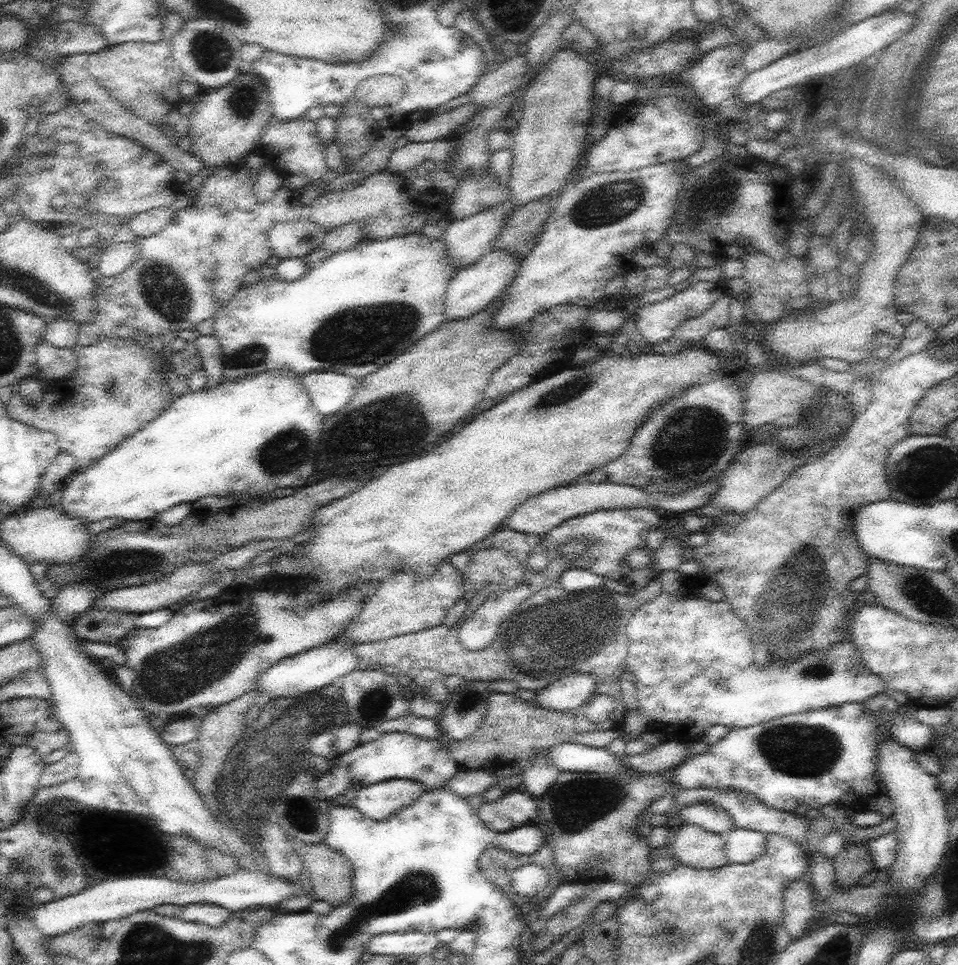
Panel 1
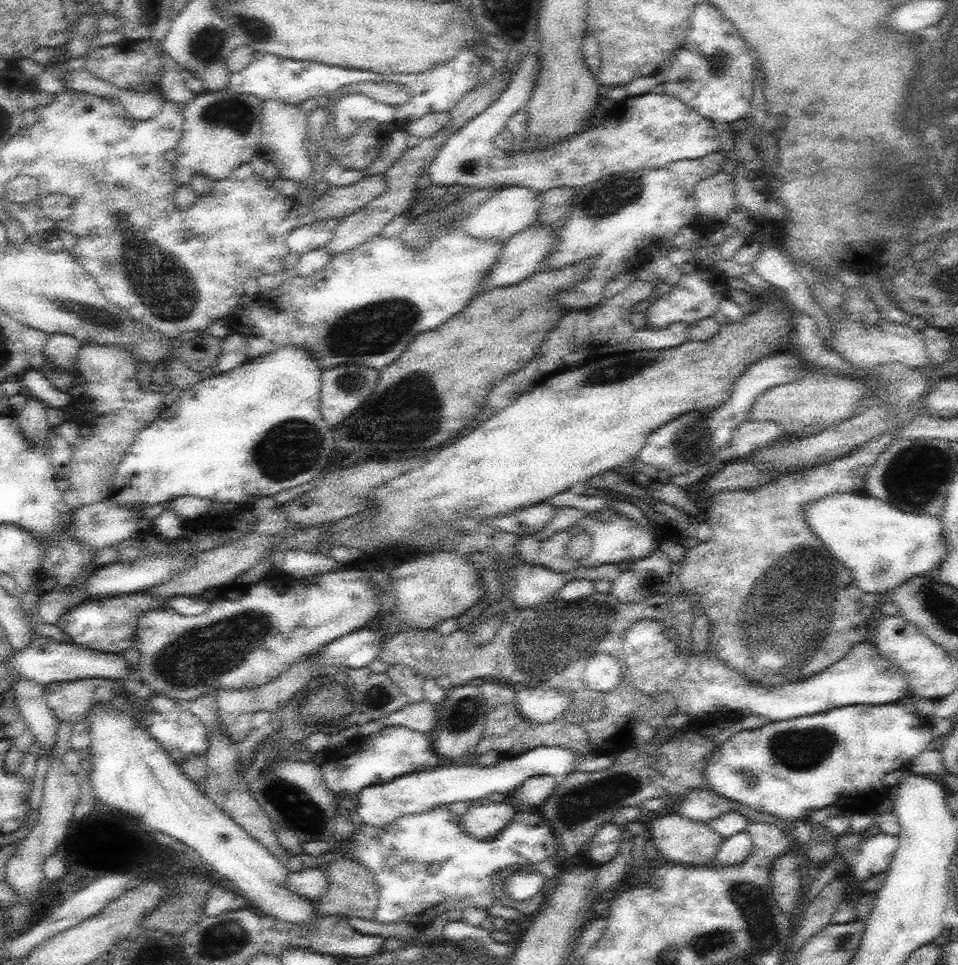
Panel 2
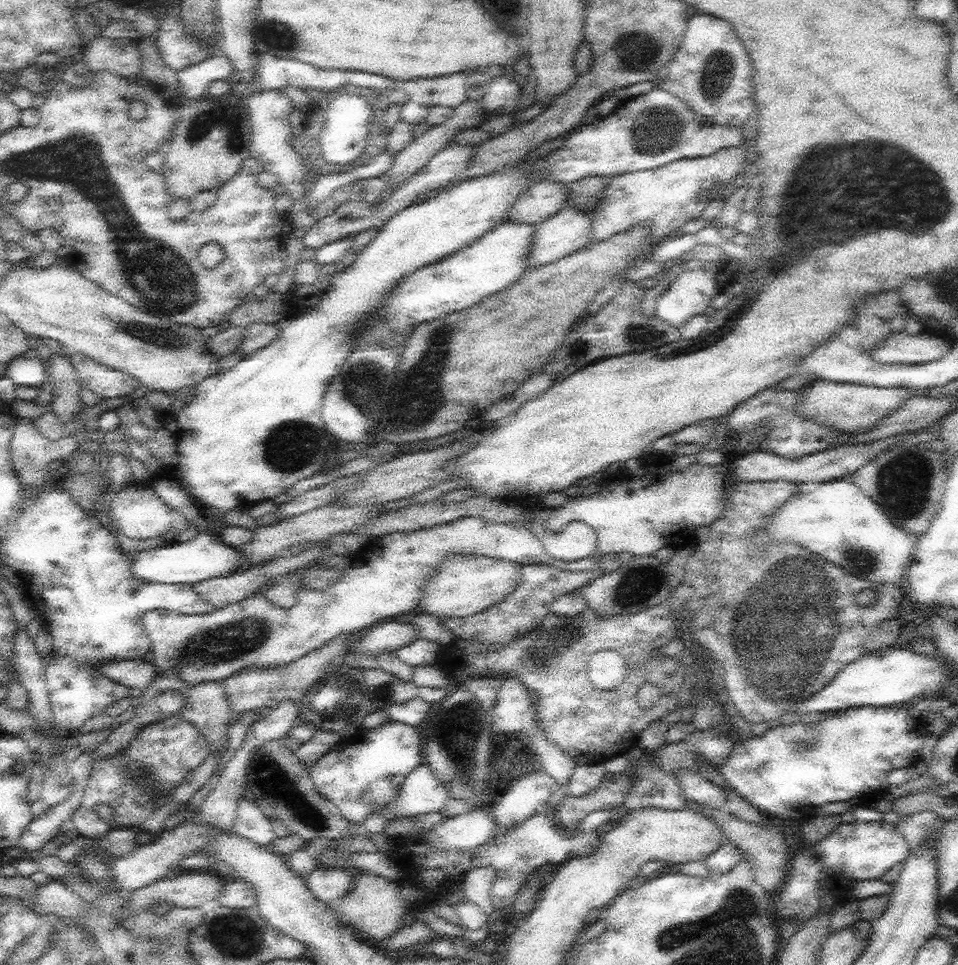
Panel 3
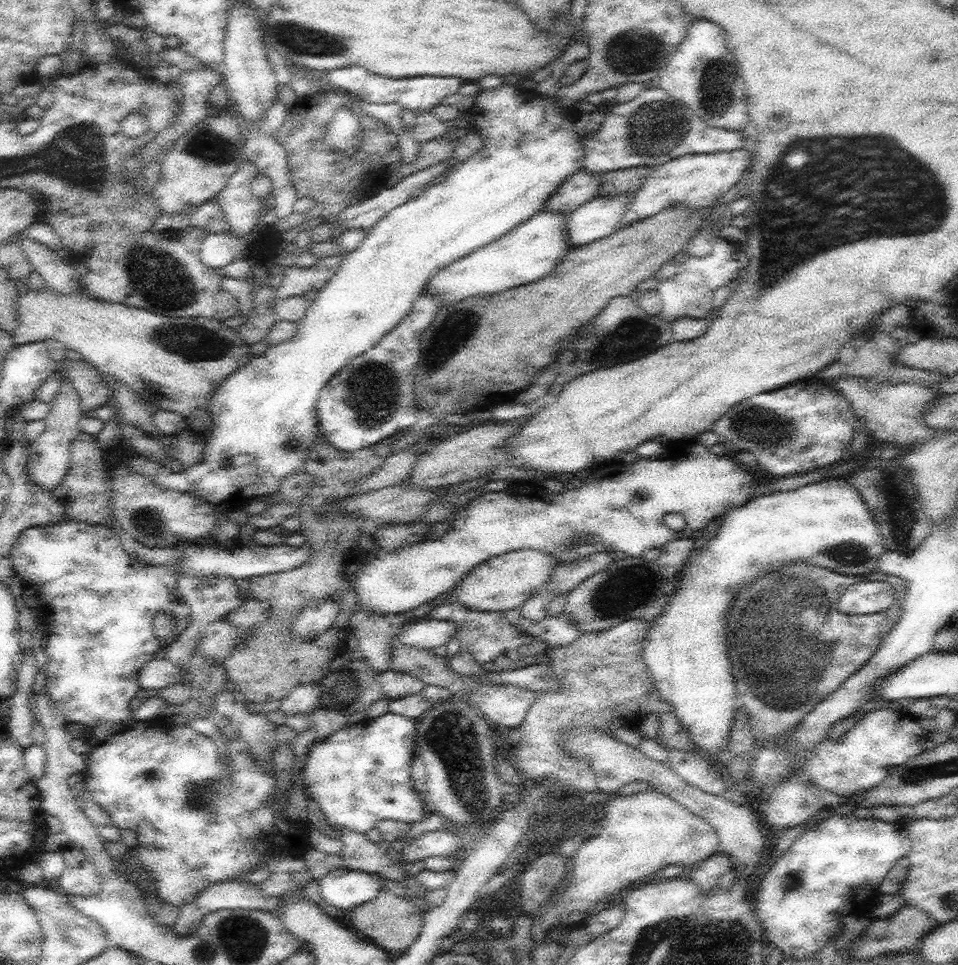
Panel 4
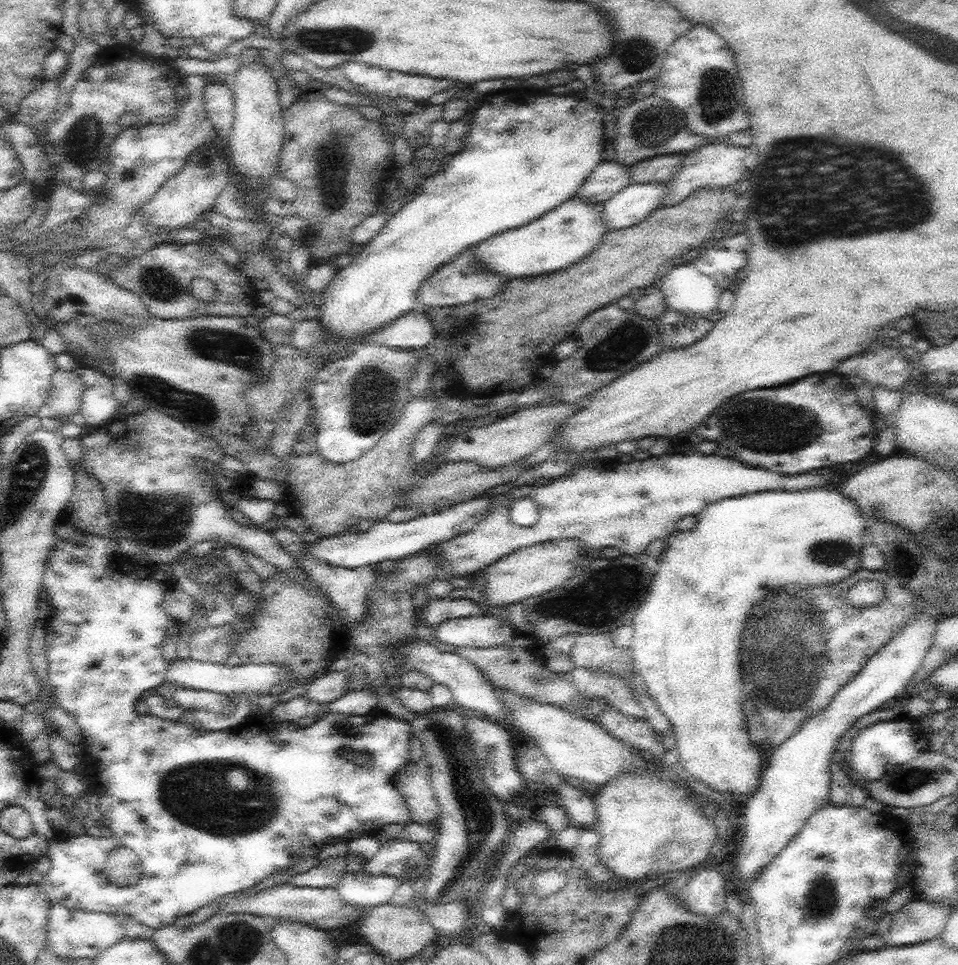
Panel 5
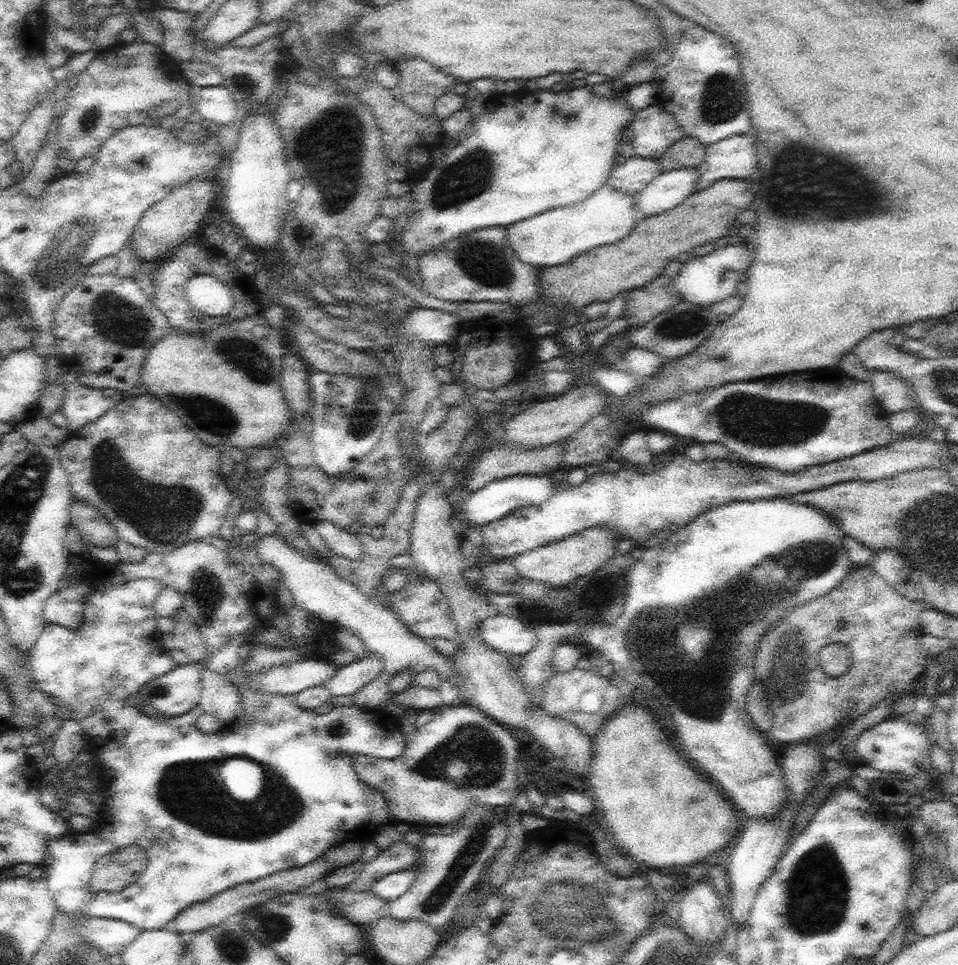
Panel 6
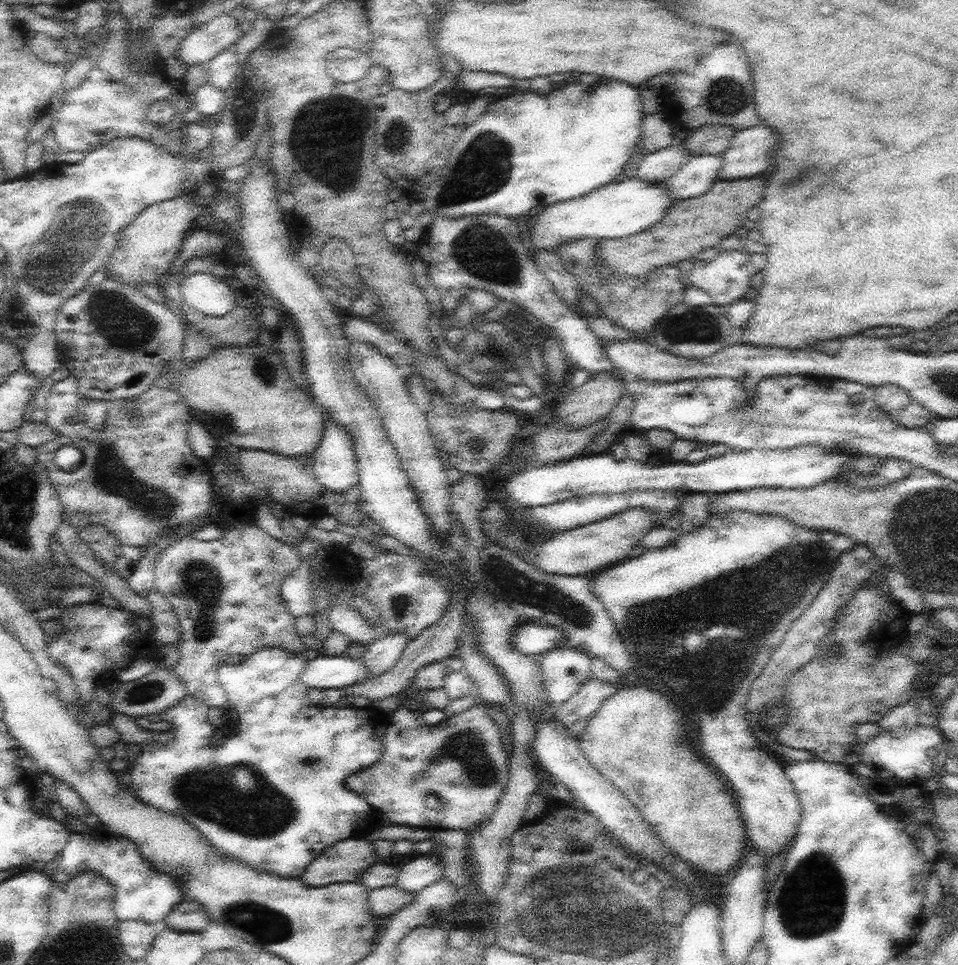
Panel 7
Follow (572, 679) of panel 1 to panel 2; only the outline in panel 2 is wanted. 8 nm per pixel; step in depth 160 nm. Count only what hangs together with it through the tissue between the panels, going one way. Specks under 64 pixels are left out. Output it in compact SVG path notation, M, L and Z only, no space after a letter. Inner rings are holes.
M598 653L589 660L584 679L588 688L606 693L619 685L621 672L620 662L615 656ZM526 687L516 692L520 715L530 725L544 725L558 719L572 699L571 694L560 688Z

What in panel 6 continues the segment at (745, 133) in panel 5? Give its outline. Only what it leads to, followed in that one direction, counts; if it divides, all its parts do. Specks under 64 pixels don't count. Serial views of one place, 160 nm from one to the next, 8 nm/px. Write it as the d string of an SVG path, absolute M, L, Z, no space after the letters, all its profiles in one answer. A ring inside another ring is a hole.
M656 101L644 109L634 111L630 128L634 132L634 138L631 139L634 156L642 158L659 158L670 146L687 135L678 119L666 112Z

